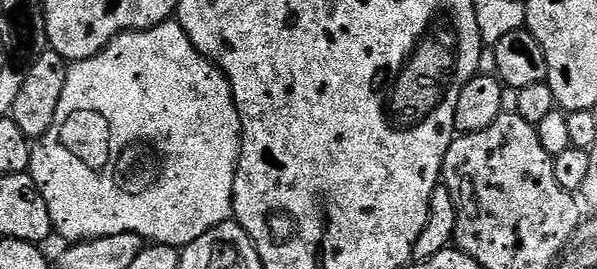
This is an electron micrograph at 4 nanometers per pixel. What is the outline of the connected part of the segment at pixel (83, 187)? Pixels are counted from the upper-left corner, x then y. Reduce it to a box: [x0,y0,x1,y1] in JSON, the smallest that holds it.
[31,21,243,248]

